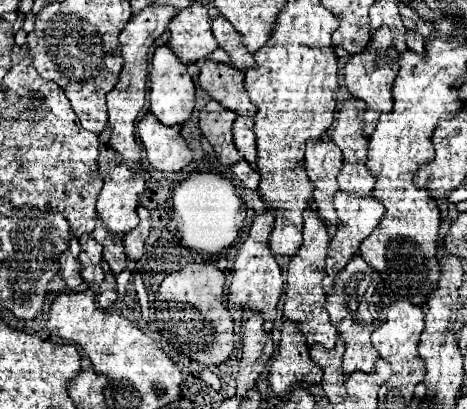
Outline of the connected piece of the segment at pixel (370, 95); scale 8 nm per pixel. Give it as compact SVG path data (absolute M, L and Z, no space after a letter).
M386 26L376 30L370 38L370 44L362 52L354 54L344 68L344 80L346 80L348 92L362 98L368 104L366 130L364 130L366 136L370 136L370 132L376 128L378 116L392 110L392 84L394 84L396 72L398 72L398 52L392 44L392 34L388 32Z

